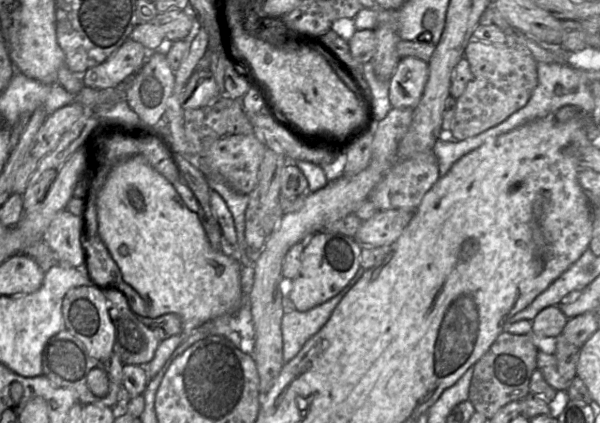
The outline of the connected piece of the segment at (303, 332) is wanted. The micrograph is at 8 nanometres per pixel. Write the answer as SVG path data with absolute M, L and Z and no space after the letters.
M343 288L330 300L308 311L286 311L281 324L284 362L293 359L304 344L325 325L347 292Z

